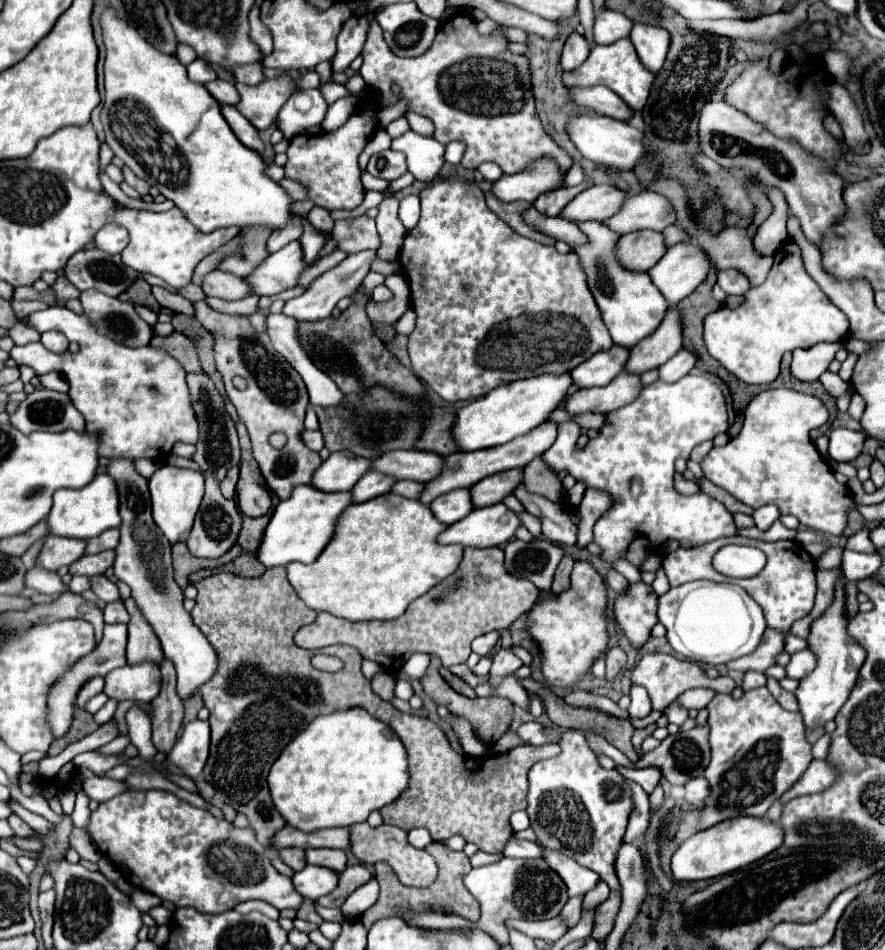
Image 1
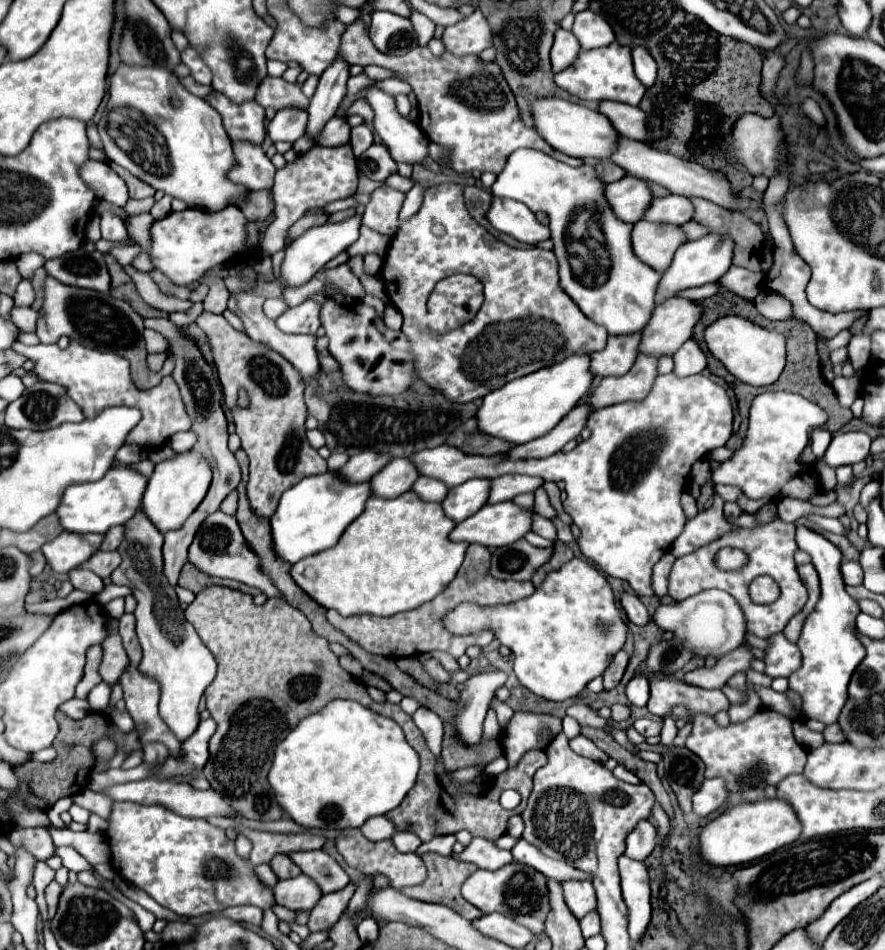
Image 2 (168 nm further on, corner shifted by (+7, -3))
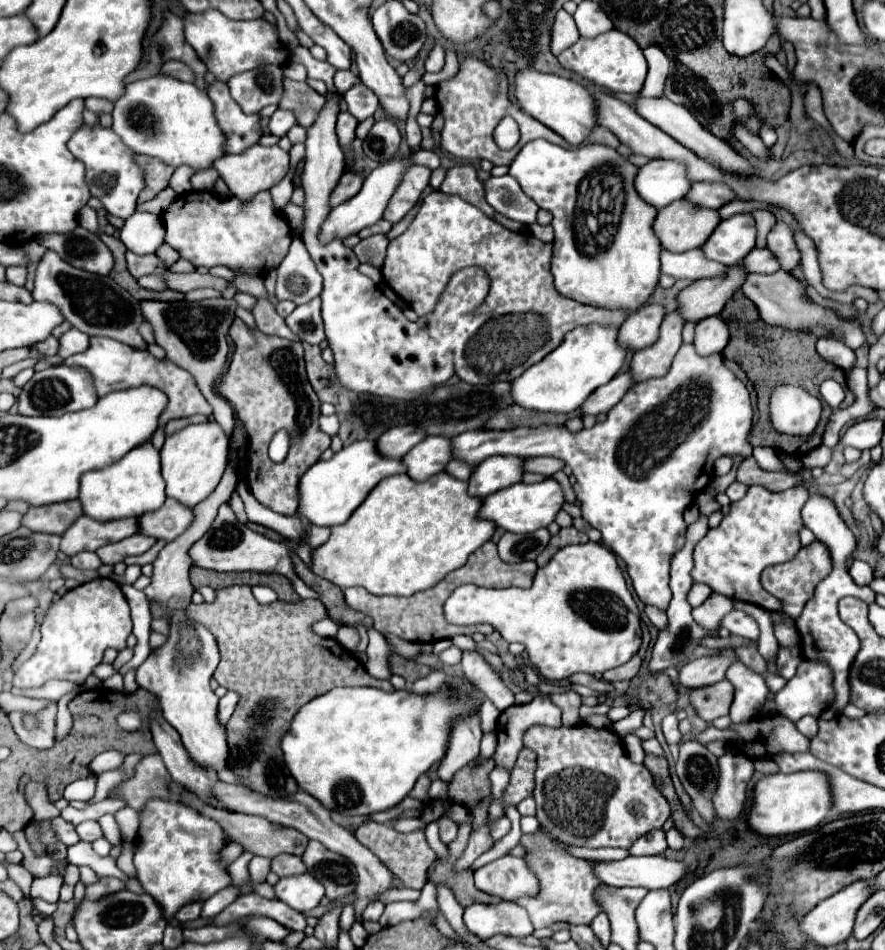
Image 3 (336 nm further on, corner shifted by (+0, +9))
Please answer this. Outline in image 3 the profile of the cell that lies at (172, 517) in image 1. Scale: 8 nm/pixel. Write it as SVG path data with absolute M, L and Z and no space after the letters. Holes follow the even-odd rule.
M215 421L187 425L167 435L161 447L161 473L167 483L167 497L173 497L183 505L195 507L217 487L227 467L227 457L229 437Z

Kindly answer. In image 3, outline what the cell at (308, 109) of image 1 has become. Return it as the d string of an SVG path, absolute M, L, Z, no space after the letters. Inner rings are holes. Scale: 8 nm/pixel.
M277 109L273 115L271 115L271 121L269 121L269 133L277 135L277 137L283 137L287 135L287 131L295 125L295 115L291 111L285 111L285 109Z

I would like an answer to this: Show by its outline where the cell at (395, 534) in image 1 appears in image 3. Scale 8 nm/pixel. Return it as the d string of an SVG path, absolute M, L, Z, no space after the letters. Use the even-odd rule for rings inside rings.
M439 473L423 483L413 481L409 475L387 477L371 491L371 495L353 511L353 517L345 525L333 527L331 537L319 549L313 551L311 571L341 589L345 587L365 587L373 595L403 595L409 597L417 591L425 591L437 585L447 573L463 567L473 551L487 543L497 525L493 521L479 519L483 499L467 495L467 481Z

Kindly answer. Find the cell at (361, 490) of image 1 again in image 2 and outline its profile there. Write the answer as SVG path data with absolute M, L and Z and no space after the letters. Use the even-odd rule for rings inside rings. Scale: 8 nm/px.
M392 459L368 483L370 483L370 491L374 497L394 499L406 493L416 479L418 479L418 473L408 459Z

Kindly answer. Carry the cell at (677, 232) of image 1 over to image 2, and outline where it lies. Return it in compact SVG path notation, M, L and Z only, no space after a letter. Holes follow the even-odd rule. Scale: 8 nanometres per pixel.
M688 221L686 225L682 225L682 231L686 233L686 239L700 239L708 233L708 229L704 225L696 225L696 221Z

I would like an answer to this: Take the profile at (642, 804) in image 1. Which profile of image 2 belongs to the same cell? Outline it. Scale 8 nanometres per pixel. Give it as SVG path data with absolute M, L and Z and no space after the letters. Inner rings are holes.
M638 821L634 831L626 837L626 855L644 861L656 845L656 827L648 821Z

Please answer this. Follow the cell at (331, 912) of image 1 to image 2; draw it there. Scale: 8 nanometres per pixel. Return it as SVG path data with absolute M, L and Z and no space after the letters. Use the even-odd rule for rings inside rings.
M114 803L108 817L106 837L112 853L112 865L118 875L130 885L146 891L154 901L172 909L176 915L200 917L232 905L256 905L260 909L272 909L276 905L272 889L258 879L250 861L236 853L234 841L224 835L224 829L210 825L206 819L186 819L162 809L162 805Z

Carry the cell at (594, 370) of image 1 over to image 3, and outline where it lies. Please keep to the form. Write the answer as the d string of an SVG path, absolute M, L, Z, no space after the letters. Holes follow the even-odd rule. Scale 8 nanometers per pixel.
M657 303L643 305L641 309L633 311L619 331L619 341L631 347L633 351L639 351L647 345L653 345L659 337L659 327L665 317L665 307Z

